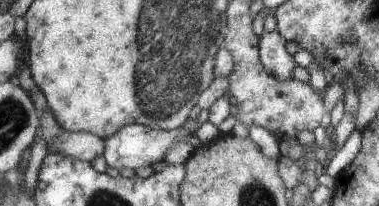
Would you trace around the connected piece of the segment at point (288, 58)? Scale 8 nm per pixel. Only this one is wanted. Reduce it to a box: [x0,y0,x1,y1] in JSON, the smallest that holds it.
[258,31,296,81]

